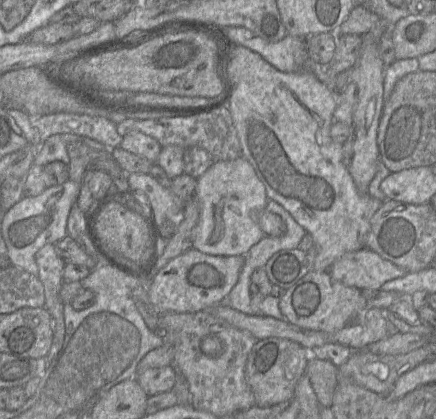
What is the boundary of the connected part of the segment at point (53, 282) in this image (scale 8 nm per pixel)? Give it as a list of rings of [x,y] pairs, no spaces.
[[[45,244],[35,254],[38,266],[37,277],[44,287],[45,304],[52,319],[52,344],[45,355],[39,360],[39,373],[37,377],[45,374],[48,364],[53,360],[61,349],[65,335],[63,308],[64,303],[60,298],[60,289],[63,283],[63,270],[66,265],[64,260],[57,254],[54,244]]]

